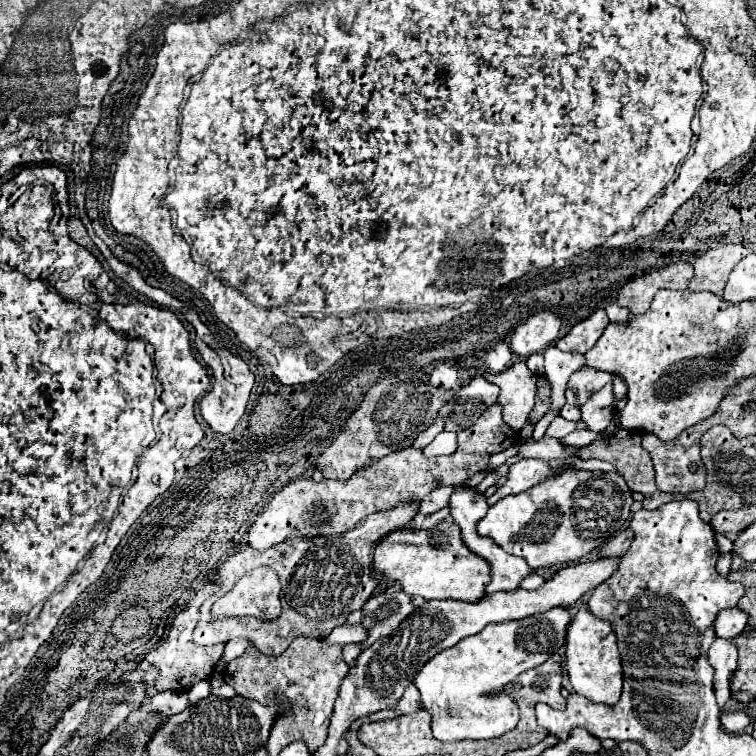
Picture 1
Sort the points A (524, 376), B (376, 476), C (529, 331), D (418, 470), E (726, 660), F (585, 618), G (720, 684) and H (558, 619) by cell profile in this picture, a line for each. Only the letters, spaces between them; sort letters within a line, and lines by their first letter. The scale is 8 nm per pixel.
A
B D
C
E G
F
H

